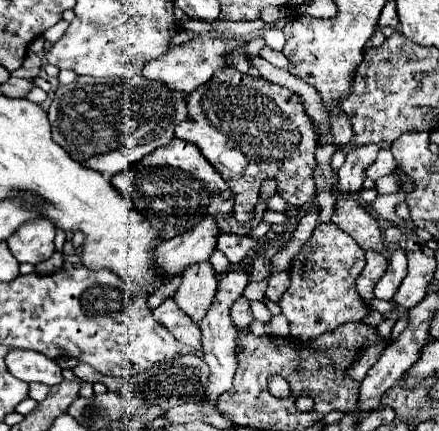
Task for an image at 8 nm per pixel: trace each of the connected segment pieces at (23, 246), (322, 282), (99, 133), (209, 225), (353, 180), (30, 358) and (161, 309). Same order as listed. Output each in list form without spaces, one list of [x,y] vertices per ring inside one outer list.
[[[33,219],[19,227],[9,239],[9,249],[19,263],[37,265],[55,253],[55,227],[47,219]]]
[[[317,223],[311,237],[291,263],[291,285],[279,301],[283,315],[291,325],[291,337],[299,341],[311,341],[327,331],[337,329],[339,325],[363,321],[369,313],[369,307],[355,287],[363,267],[365,251],[351,235],[341,231],[335,223]]]
[[[139,75],[133,79],[113,79],[113,77],[77,77],[71,85],[61,85],[55,91],[55,99],[49,107],[49,121],[53,129],[53,141],[59,143],[67,153],[81,161],[85,167],[113,177],[127,165],[143,159],[149,151],[167,145],[173,139],[173,131],[181,119],[185,119],[185,97],[161,87],[159,83],[145,83]]]
[[[205,217],[195,229],[185,231],[169,241],[161,241],[161,247],[155,249],[157,265],[165,277],[181,273],[189,263],[207,261],[217,243],[217,221]]]
[[[368,144],[357,147],[345,155],[345,163],[339,169],[339,195],[357,195],[365,181],[367,167],[377,159],[379,146]]]
[[[9,351],[5,363],[9,367],[9,373],[25,383],[37,381],[53,387],[63,381],[61,367],[37,351]]]
[[[167,297],[155,311],[153,317],[159,325],[163,325],[177,341],[191,347],[193,351],[201,351],[201,329],[187,317],[171,297]]]

